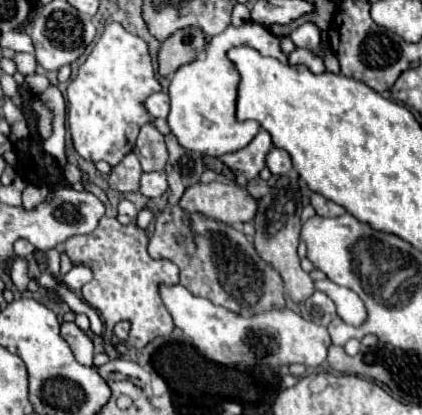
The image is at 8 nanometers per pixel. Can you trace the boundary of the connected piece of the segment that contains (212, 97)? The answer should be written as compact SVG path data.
M247 21L241 27L227 25L227 29L215 35L205 53L193 59L191 63L179 67L171 77L169 97L171 97L171 113L167 117L171 133L179 139L179 145L197 153L205 153L211 157L221 157L225 153L233 153L249 145L249 141L257 135L261 125L257 121L239 121L235 117L237 89L239 89L239 71L229 61L227 51L233 47L253 47L265 57L275 57L281 63L287 63L287 53L281 51L281 41L275 37L265 25Z

